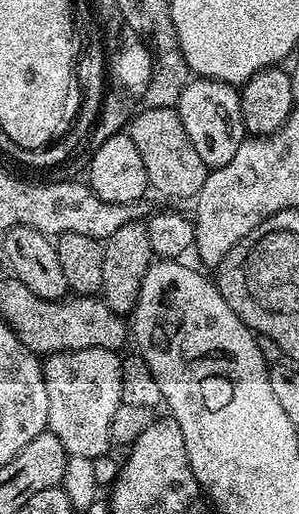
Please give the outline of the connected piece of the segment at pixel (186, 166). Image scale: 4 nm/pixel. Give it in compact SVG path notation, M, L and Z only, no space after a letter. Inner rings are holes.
M175 107L136 110L129 122L129 134L133 145L137 145L137 153L141 153L147 185L152 192L188 201L198 196L201 185L205 185L207 180L209 168L205 161L201 161L197 149L193 149L193 141L189 141L189 133L185 133L185 125L181 125L181 117Z

